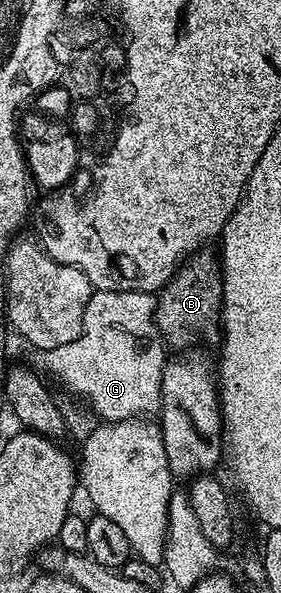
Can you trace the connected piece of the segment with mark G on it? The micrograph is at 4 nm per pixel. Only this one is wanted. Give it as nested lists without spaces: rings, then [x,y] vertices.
[[[141,291],[93,292],[85,307],[81,335],[65,346],[40,352],[38,368],[48,378],[56,377],[69,392],[84,397],[104,422],[158,414],[165,342],[155,322],[155,302],[152,294]]]

